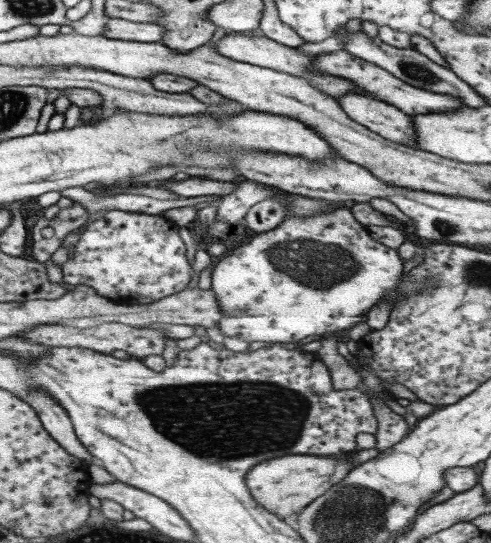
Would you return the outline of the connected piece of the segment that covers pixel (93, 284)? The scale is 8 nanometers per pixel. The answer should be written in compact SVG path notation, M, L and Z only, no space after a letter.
M107 211L100 219L90 222L80 234L72 256L62 264L61 269L65 285L86 285L118 305L146 305L184 291L188 288L193 271L176 223L162 217L162 214L146 215L128 211Z

